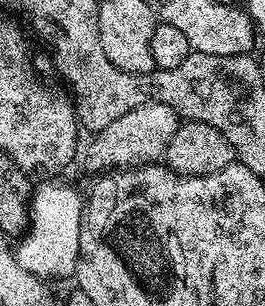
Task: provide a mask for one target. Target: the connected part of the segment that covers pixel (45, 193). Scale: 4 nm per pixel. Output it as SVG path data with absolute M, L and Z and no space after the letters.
M45 182L32 191L28 229L21 243L16 243L17 262L36 278L54 280L74 273L79 256L79 228L81 227L82 195L77 195L65 182Z

